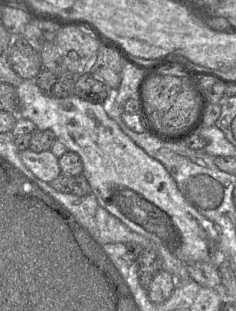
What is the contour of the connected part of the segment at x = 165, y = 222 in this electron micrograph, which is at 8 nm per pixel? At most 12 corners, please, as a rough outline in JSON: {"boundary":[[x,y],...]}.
{"boundary":[[16,87],[76,153],[98,205],[184,264],[218,228],[101,103]]}

